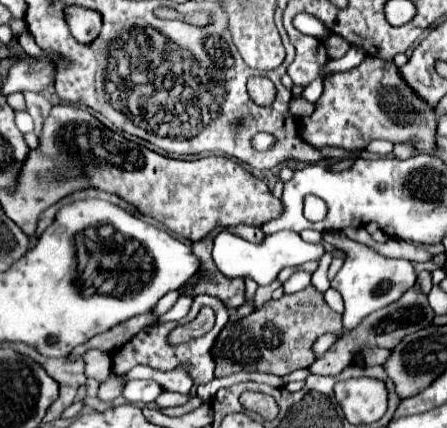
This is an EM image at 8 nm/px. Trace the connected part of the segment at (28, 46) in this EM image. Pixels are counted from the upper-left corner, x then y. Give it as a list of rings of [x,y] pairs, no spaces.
[[[25,31],[25,33],[21,33],[19,37],[17,37],[17,43],[21,45],[21,49],[25,51],[25,53],[31,53],[31,55],[39,55],[39,47],[35,45],[35,41],[33,41],[33,37]]]

